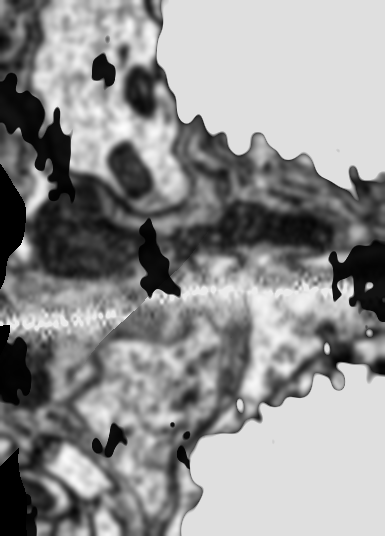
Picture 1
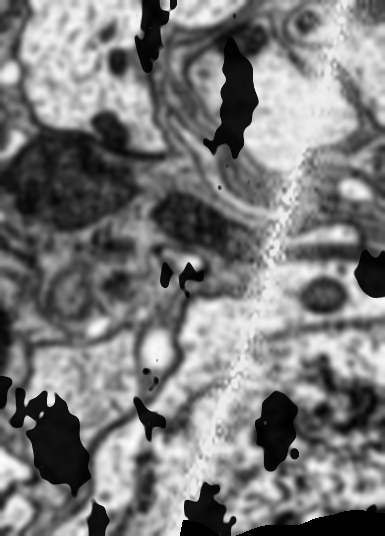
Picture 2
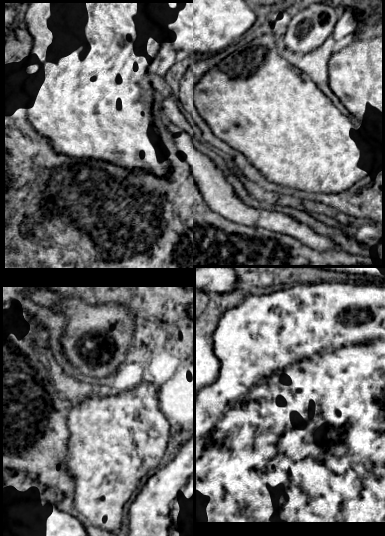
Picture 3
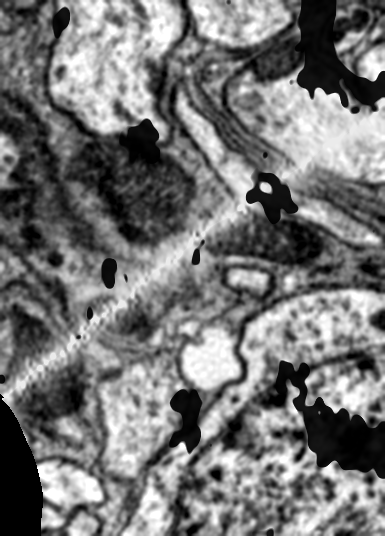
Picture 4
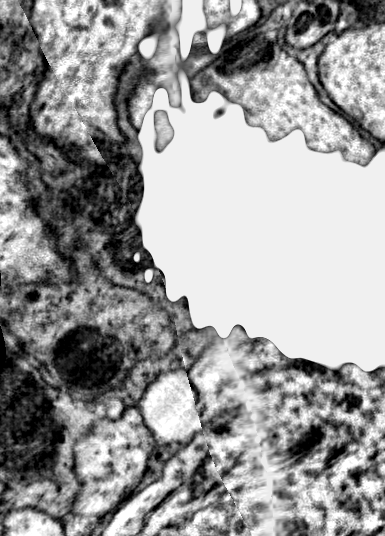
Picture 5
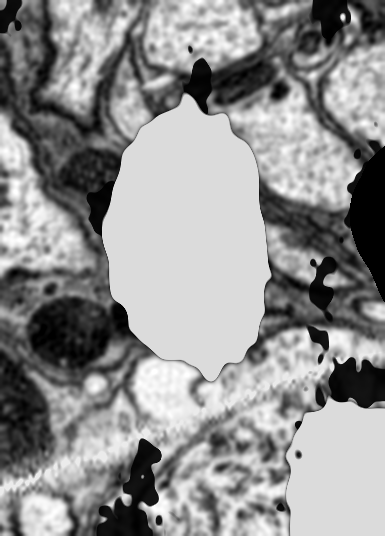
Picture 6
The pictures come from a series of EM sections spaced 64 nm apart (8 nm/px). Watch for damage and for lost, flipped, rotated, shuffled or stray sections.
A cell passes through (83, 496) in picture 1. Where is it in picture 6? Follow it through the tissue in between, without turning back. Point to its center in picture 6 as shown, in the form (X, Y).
(46, 521)

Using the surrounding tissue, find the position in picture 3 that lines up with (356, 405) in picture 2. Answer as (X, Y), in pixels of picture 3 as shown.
(378, 416)

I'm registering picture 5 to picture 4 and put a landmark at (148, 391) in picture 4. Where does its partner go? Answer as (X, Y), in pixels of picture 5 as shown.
(111, 439)

